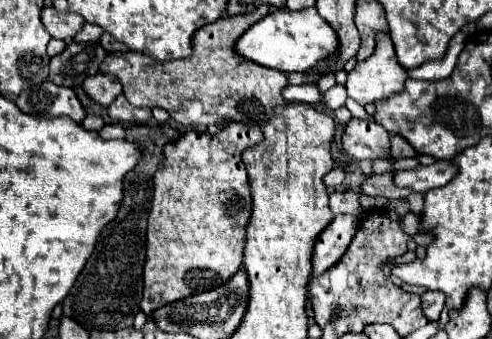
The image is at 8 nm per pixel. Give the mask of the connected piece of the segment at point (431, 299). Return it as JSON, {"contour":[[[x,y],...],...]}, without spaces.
{"contour":[[[427,290],[423,296],[421,296],[421,306],[423,306],[423,314],[431,320],[431,322],[437,322],[439,320],[439,314],[445,306],[445,296],[443,292],[439,290]]]}

